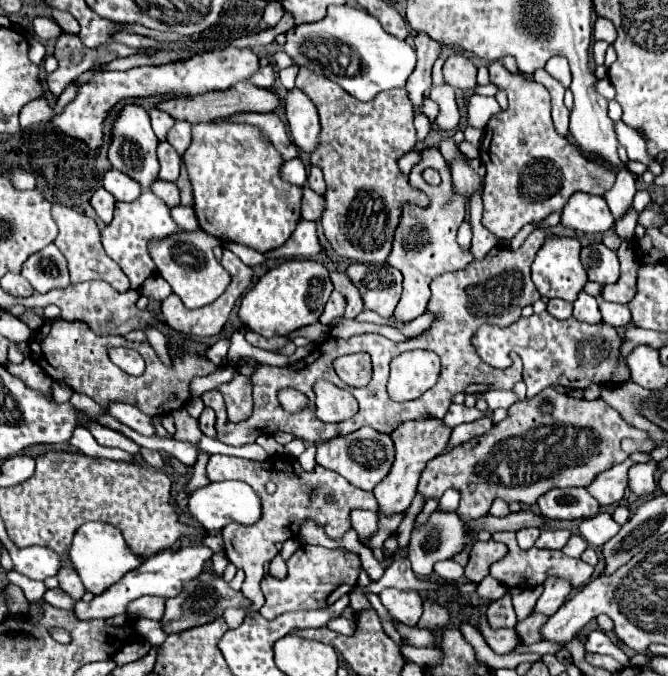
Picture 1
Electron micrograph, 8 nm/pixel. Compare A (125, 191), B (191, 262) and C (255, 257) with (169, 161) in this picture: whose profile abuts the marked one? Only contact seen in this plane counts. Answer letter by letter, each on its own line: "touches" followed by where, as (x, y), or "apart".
A: apart
B: apart
C: apart

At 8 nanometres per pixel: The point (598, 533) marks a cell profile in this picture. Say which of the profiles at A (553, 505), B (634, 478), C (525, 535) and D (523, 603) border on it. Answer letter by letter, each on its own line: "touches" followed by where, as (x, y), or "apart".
A: touches (591, 516)
B: apart
C: apart
D: apart

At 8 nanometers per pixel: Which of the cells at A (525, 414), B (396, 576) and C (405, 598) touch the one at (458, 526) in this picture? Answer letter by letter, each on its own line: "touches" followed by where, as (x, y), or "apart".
A: touches (459, 516)
B: touches (413, 570)
C: apart

